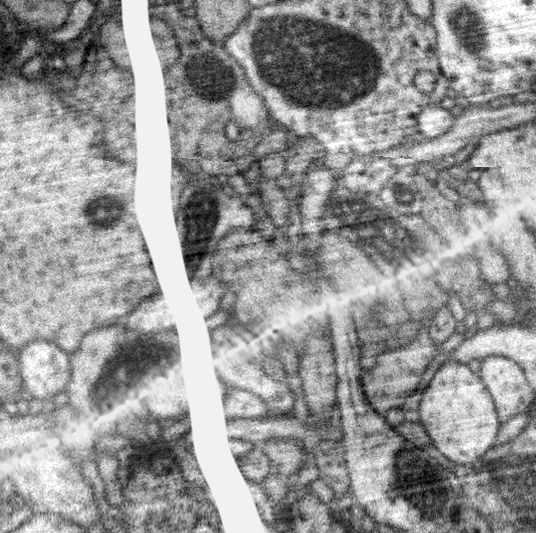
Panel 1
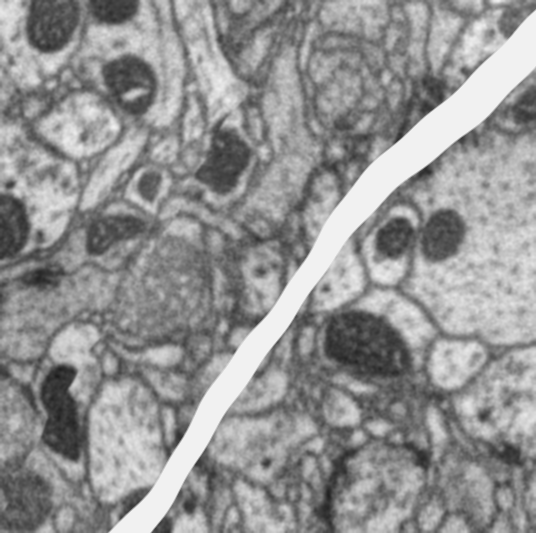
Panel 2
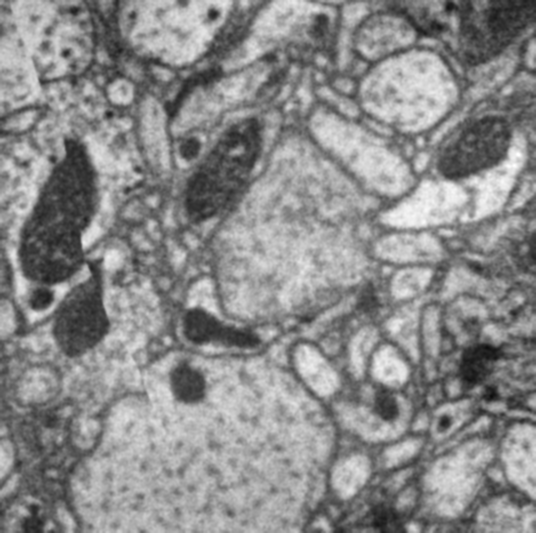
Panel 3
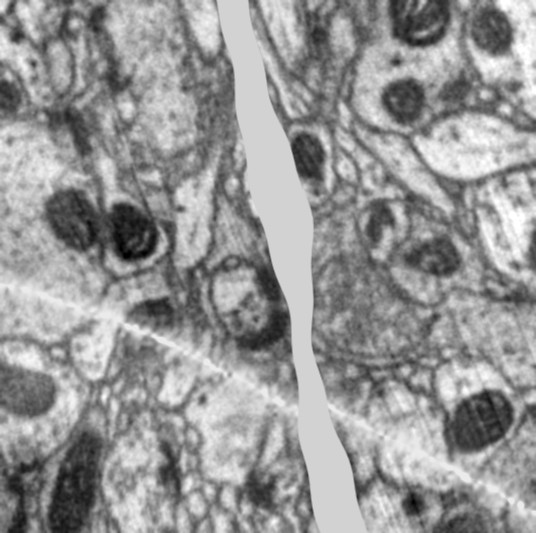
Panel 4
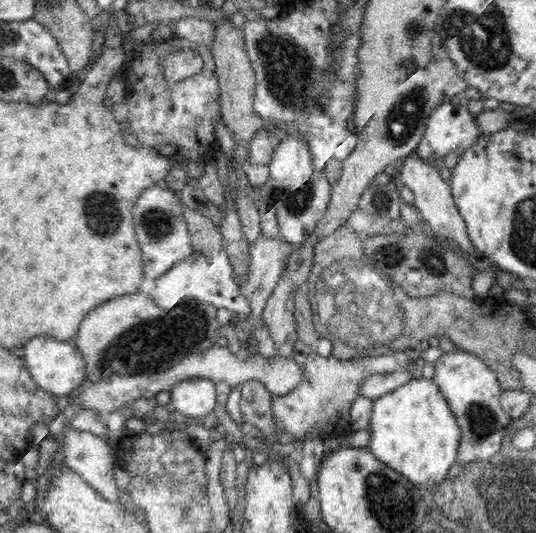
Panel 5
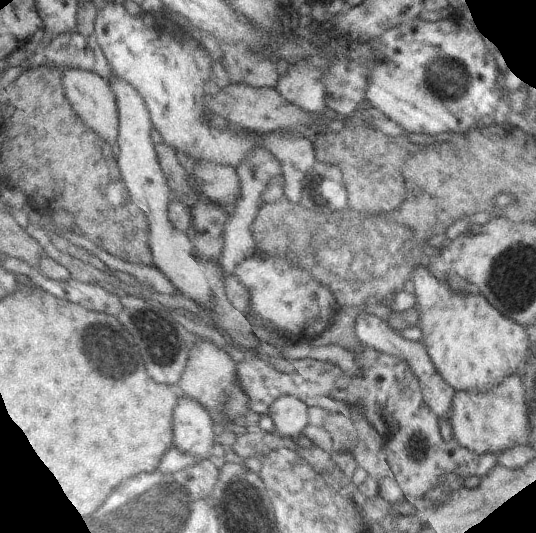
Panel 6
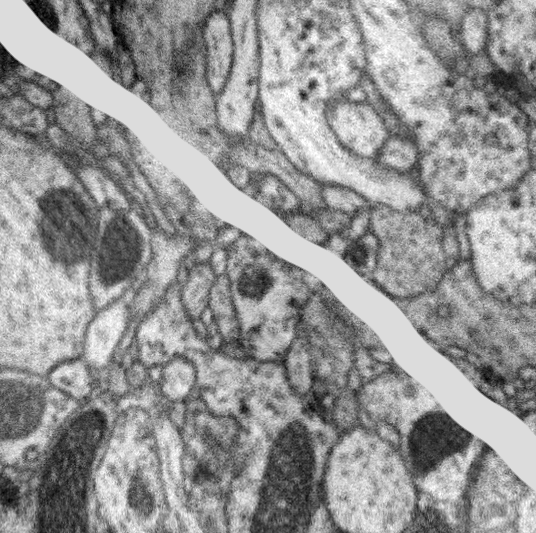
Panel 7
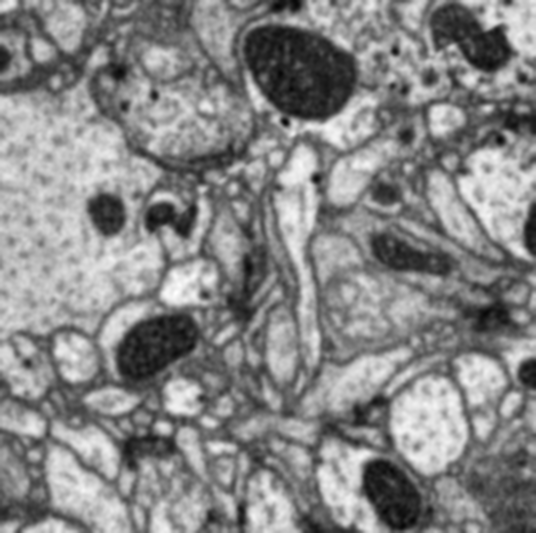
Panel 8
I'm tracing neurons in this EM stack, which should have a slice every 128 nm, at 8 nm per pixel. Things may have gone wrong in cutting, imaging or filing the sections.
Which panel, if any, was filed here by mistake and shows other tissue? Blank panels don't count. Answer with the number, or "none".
none

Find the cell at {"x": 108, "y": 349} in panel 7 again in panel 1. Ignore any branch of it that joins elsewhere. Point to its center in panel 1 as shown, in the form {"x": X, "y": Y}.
{"x": 46, "y": 369}

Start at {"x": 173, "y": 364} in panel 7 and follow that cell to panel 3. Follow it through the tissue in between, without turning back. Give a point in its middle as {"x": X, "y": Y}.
{"x": 389, "y": 368}

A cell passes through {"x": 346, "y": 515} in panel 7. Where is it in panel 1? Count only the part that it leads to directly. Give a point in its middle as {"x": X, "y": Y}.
{"x": 458, "y": 412}

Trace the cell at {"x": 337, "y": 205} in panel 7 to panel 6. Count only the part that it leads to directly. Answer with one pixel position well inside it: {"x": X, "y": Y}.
{"x": 255, "y": 172}

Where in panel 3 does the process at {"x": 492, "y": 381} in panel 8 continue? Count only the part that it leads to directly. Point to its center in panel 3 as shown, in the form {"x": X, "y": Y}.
{"x": 382, "y": 33}

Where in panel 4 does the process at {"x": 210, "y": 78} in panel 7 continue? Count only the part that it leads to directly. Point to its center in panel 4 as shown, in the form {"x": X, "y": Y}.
{"x": 202, "y": 17}

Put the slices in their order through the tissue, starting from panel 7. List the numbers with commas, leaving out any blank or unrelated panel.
7, 6, 4, 2, 5, 8, 1, 3

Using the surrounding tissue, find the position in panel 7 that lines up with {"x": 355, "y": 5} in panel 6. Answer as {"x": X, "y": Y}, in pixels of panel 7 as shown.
{"x": 524, "y": 115}

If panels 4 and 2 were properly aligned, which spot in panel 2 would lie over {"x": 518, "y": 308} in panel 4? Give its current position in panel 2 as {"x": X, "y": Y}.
{"x": 36, "y": 280}

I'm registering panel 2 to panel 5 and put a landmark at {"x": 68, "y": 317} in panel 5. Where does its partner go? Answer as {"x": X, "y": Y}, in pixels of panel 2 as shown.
{"x": 454, "y": 321}

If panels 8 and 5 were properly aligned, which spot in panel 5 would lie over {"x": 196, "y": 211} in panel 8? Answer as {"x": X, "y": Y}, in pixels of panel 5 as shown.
{"x": 186, "y": 227}

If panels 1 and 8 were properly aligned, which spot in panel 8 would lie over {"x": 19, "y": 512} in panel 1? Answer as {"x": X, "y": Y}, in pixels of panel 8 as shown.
{"x": 43, "y": 504}

